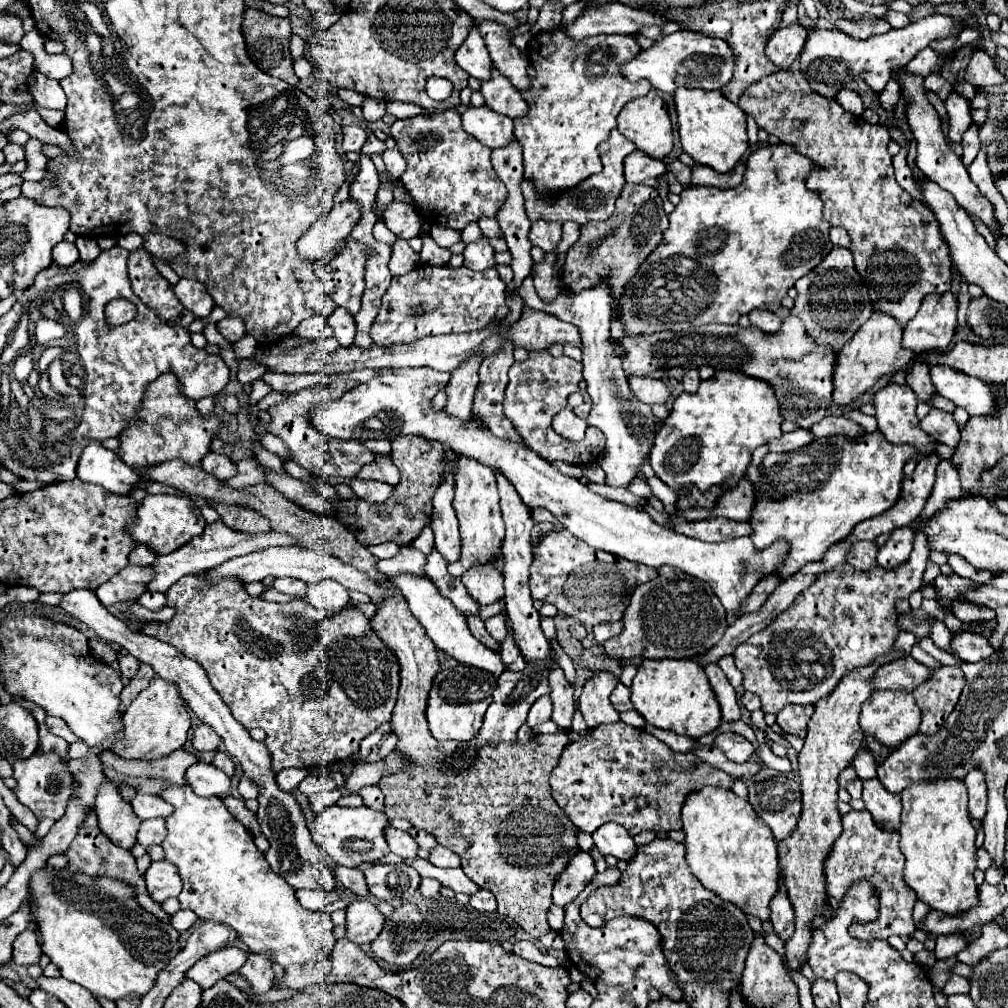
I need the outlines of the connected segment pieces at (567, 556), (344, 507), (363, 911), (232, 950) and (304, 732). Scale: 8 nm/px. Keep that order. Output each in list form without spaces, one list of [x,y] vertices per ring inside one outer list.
[[[568,531],[542,533],[532,553],[534,561],[530,565],[528,581],[532,599],[554,603],[560,613],[576,617],[584,627],[622,619],[622,613],[628,607],[628,595],[634,587],[656,577],[656,569],[620,559],[606,551],[596,551]]]
[[[412,435],[396,437],[392,441],[392,463],[400,469],[400,483],[396,485],[394,495],[382,505],[370,505],[362,499],[338,499],[338,495],[332,493],[328,497],[332,501],[336,517],[340,519],[340,523],[346,523],[354,531],[356,539],[364,545],[378,545],[384,541],[394,541],[400,547],[410,545],[418,537],[424,523],[428,521],[432,509],[432,495],[440,485],[444,471],[442,455],[444,455],[442,443],[418,439]]]
[[[358,899],[346,909],[346,937],[358,945],[372,943],[384,929],[386,917],[368,899]]]
[[[224,947],[216,951],[214,955],[206,955],[200,959],[192,969],[188,969],[190,979],[194,979],[202,989],[212,987],[218,979],[224,979],[232,973],[236,973],[246,961],[248,961],[248,951],[238,949],[238,947]]]
[[[186,575],[184,579],[178,579],[170,589],[168,589],[168,605],[176,609],[176,615],[170,623],[146,623],[142,625],[142,631],[146,635],[156,635],[156,639],[166,641],[170,645],[174,645],[180,653],[184,653],[186,657],[194,659],[196,663],[200,663],[204,667],[204,671],[208,673],[208,679],[212,683],[212,687],[220,693],[220,697],[228,703],[234,719],[246,727],[260,727],[266,731],[266,739],[264,745],[268,747],[268,753],[272,757],[272,773],[280,773],[286,767],[324,767],[324,765],[332,765],[336,761],[344,761],[350,759],[350,755],[358,753],[360,749],[360,741],[374,733],[384,721],[390,721],[394,703],[396,703],[396,693],[398,693],[398,685],[400,685],[400,677],[398,677],[398,663],[396,657],[392,655],[392,651],[388,651],[388,647],[384,647],[384,643],[380,643],[380,639],[374,635],[372,627],[370,627],[370,619],[360,613],[354,605],[348,607],[348,611],[340,613],[340,615],[318,615],[318,611],[308,603],[308,601],[290,601],[290,603],[268,603],[262,601],[258,597],[250,597],[246,595],[244,587],[240,587],[240,583],[214,583],[212,587],[200,587],[200,583],[196,583],[196,575]]]

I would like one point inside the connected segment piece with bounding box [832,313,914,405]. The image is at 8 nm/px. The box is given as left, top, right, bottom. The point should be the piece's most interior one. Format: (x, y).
(875, 350)

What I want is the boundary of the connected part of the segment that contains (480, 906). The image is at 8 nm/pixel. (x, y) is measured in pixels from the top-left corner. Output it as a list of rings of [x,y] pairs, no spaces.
[[[478,889],[472,899],[470,899],[470,905],[478,911],[496,911],[496,899],[490,891],[484,891],[484,889]]]

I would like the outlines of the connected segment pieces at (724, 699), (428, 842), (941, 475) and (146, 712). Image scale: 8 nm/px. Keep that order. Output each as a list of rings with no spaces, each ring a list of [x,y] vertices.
[[[718,663],[704,665],[704,671],[706,671],[710,685],[716,693],[716,699],[720,703],[722,719],[724,721],[738,721],[740,719],[740,703],[738,703],[738,697],[736,697],[736,689],[730,685],[724,671],[718,667]]]
[[[412,827],[408,833],[414,837],[414,841],[418,843],[418,847],[422,847],[422,849],[434,849],[434,847],[438,845],[436,837],[434,837],[434,835],[430,835],[428,831],[422,831],[422,829]]]
[[[946,459],[940,461],[940,467],[936,469],[936,483],[934,483],[932,495],[928,497],[916,523],[922,525],[924,521],[930,521],[932,515],[942,511],[950,501],[960,499],[960,495],[962,495],[962,487],[960,487],[960,479],[956,475],[956,469],[952,467],[950,461],[946,461]]]
[[[154,677],[150,685],[128,705],[124,711],[124,735],[116,745],[116,755],[128,759],[160,759],[170,755],[176,749],[182,749],[190,729],[190,715],[186,703],[178,691],[176,683],[170,683],[162,677]]]

